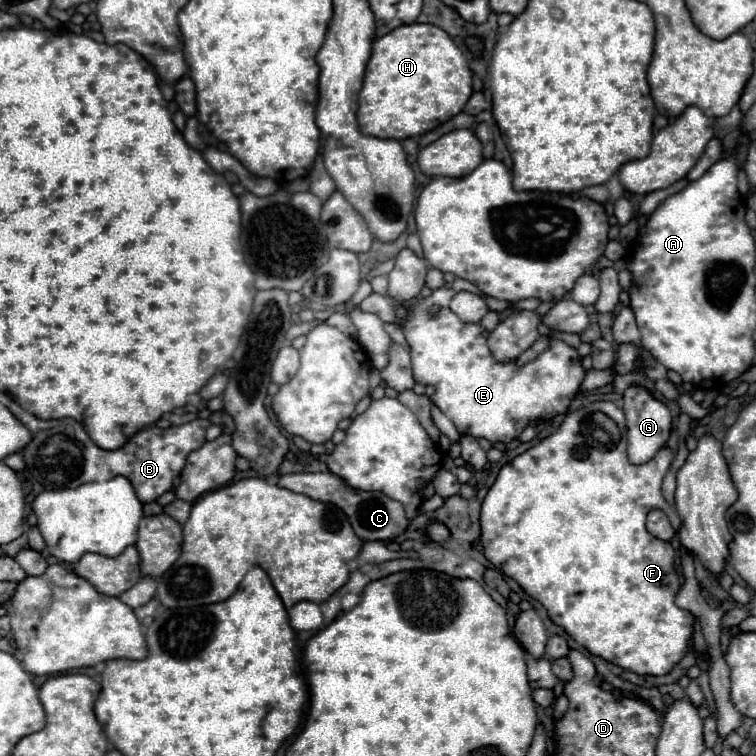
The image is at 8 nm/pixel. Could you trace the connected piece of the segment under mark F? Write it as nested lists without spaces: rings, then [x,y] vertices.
[[[570,412],[566,416],[566,420],[562,422],[562,426],[552,436],[544,438],[534,448],[530,448],[524,454],[516,456],[512,462],[508,462],[500,470],[496,482],[492,484],[492,488],[488,490],[488,494],[486,494],[484,502],[482,502],[482,516],[480,516],[482,536],[480,536],[480,542],[482,542],[482,548],[484,548],[484,556],[498,570],[502,570],[506,576],[516,580],[528,596],[536,598],[548,610],[550,620],[556,626],[564,628],[590,654],[600,656],[600,658],[616,664],[616,666],[620,666],[620,668],[626,668],[626,670],[642,674],[642,676],[668,674],[674,668],[674,664],[680,662],[680,658],[684,656],[684,652],[688,648],[688,642],[690,642],[690,636],[692,636],[692,626],[694,626],[694,616],[688,610],[682,610],[682,608],[678,608],[674,604],[674,596],[680,590],[680,578],[678,578],[678,574],[674,570],[674,558],[677,557],[677,552],[676,550],[674,552],[670,542],[658,540],[652,534],[648,534],[646,516],[654,508],[660,508],[660,510],[668,508],[666,500],[662,498],[660,486],[662,486],[664,474],[668,472],[668,468],[670,468],[670,464],[674,460],[674,452],[664,448],[664,450],[660,450],[656,454],[656,460],[634,466],[634,464],[630,464],[630,460],[626,456],[626,436],[624,436],[624,432],[622,432],[622,440],[618,442],[618,446],[614,450],[600,452],[600,450],[594,450],[594,448],[586,446],[578,430],[580,430],[580,418],[574,412]]]

